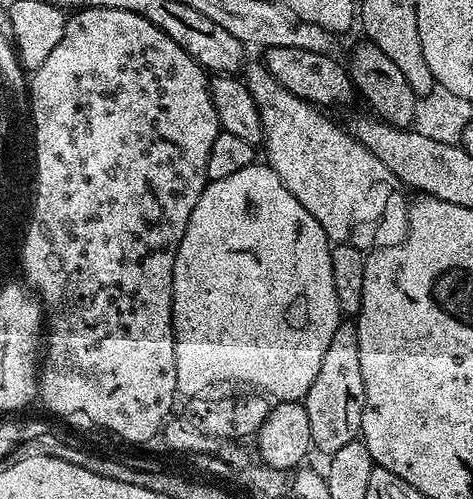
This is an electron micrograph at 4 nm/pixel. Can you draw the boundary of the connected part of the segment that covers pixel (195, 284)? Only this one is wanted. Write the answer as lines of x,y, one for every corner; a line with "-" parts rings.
254,163
250,167
242,167
234,175
227,179
209,181
204,186
202,195
198,195
198,203
194,203
194,211
190,211
190,223
186,223
186,235
182,235
182,243
178,247
178,255
174,259
174,279
172,280
172,330
176,346
174,347
174,367
176,368
176,391
185,398
199,396
198,377
196,377
196,363
198,351
208,351
210,337
252,337
252,333
260,333
260,390
261,394
269,398
281,401
303,402
304,396
310,391
310,383
314,383
314,375
318,375
318,367
322,367
322,358
330,348
330,338
334,331
342,324
342,314
338,307
338,295
334,292
334,271
330,271
330,259
332,258
332,245
329,242
326,231
286,191
282,179
266,163

